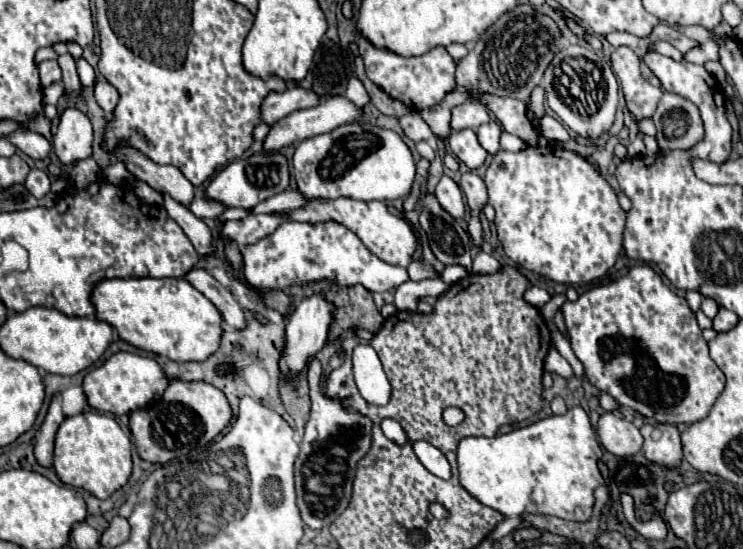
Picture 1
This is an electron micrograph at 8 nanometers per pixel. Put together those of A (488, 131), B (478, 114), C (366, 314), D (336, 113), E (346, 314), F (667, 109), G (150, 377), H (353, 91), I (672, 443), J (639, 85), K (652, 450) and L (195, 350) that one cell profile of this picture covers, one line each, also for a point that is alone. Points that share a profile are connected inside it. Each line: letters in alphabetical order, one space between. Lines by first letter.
A
B
C E
D
F
G
H
I K
J
L

